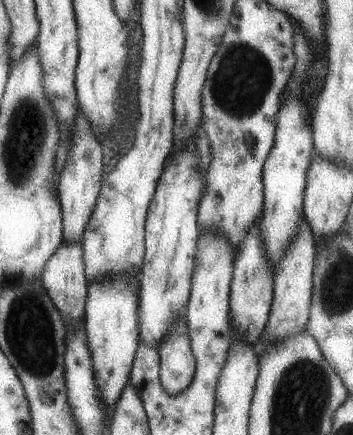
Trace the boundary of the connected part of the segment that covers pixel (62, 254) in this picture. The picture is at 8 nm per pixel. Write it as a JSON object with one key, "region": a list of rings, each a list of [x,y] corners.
{"region":[[[80,241],[73,243],[62,242],[55,252],[44,262],[40,283],[47,291],[49,298],[60,312],[60,318],[64,325],[73,327],[84,320],[84,306],[86,301],[86,276]]]}

